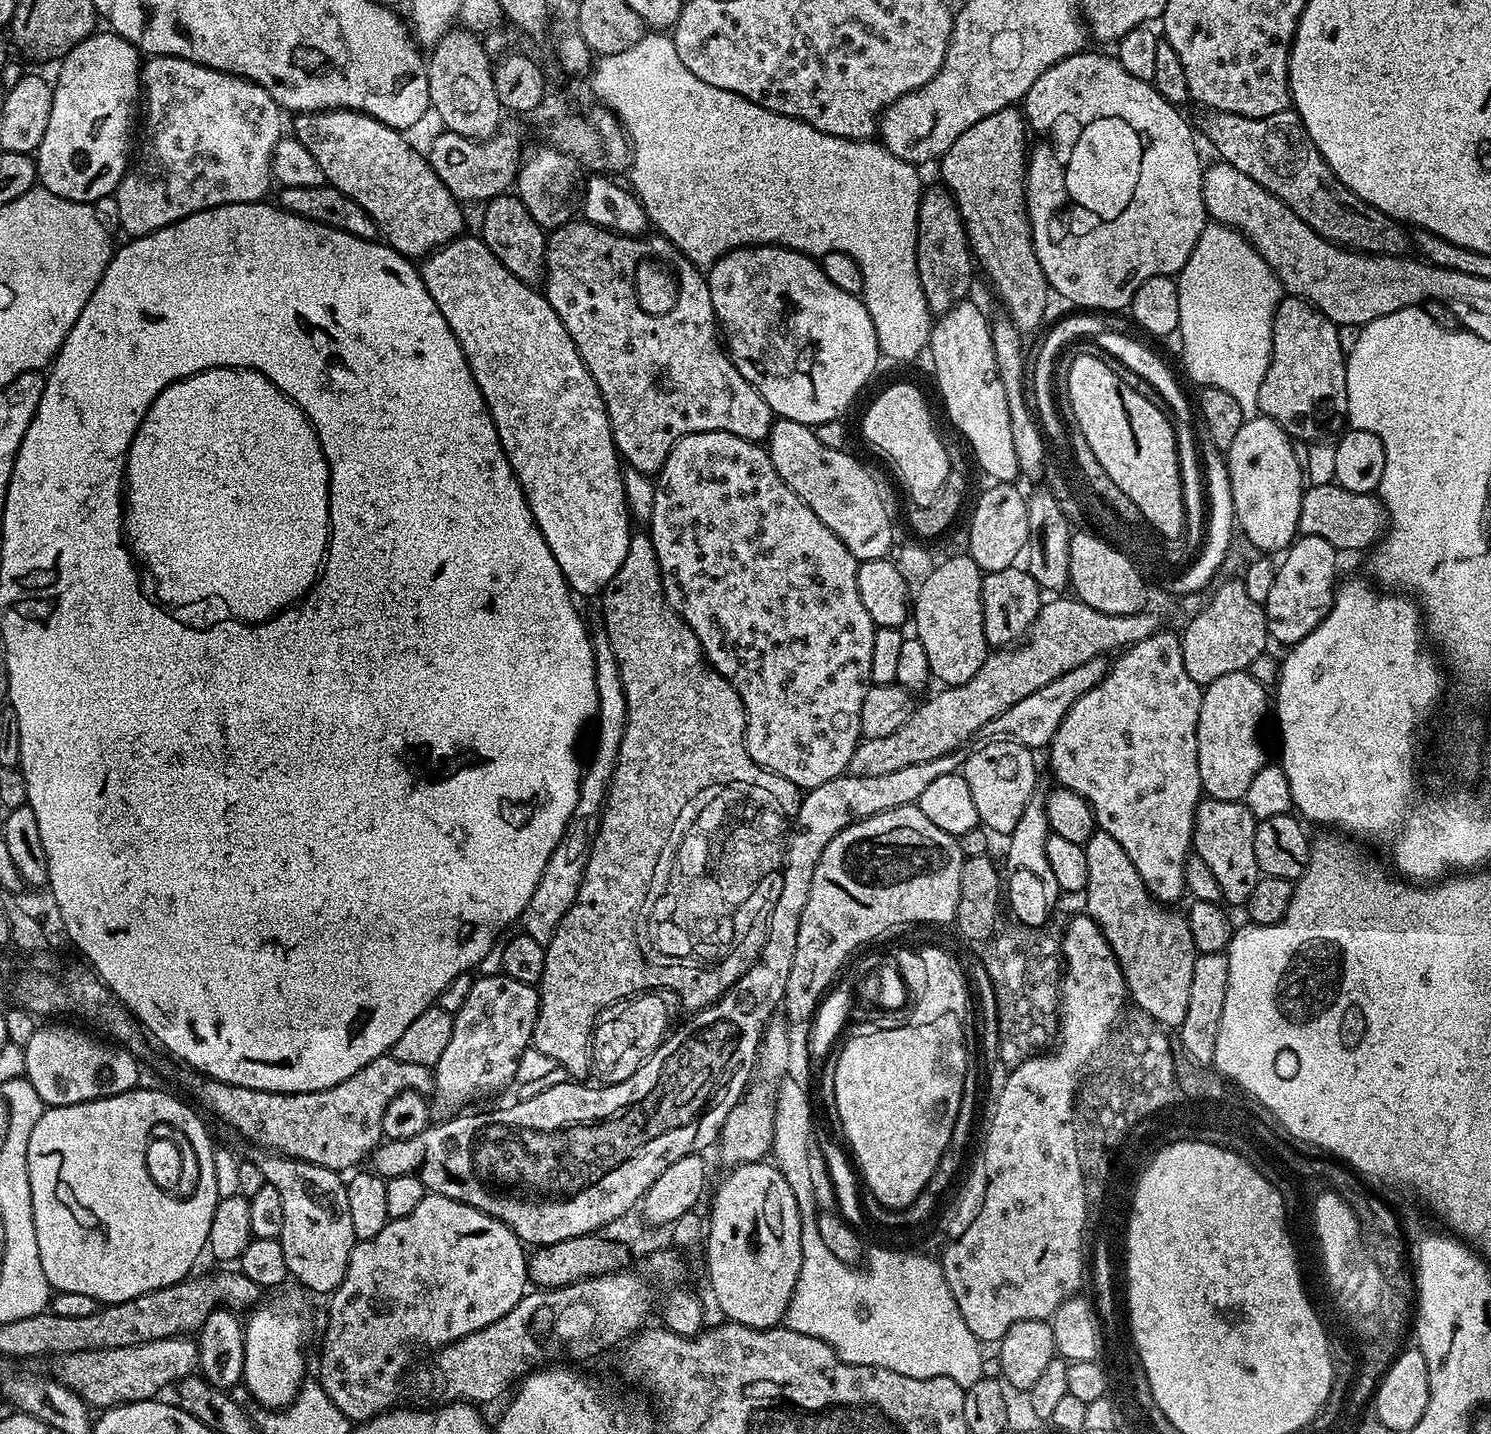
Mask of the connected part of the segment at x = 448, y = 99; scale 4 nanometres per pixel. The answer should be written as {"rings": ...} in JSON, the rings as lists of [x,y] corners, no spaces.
{"rings":[[[457,26],[447,32],[427,53],[428,66],[428,103],[438,110],[445,129],[454,134],[462,134],[468,140],[489,140],[495,132],[501,131],[500,115],[502,109],[498,102],[498,90],[494,90],[493,57],[486,54],[484,41],[477,33]]]}

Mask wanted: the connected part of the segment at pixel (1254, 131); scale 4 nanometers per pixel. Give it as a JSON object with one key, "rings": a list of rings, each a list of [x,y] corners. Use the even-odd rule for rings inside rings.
{"rings":[[[1295,109],[1279,111],[1265,119],[1246,118],[1229,112],[1204,115],[1202,130],[1220,154],[1219,159],[1254,178],[1254,182],[1272,196],[1286,202],[1320,236],[1354,252],[1369,252],[1371,256],[1399,256],[1409,251],[1409,237],[1408,240],[1404,237],[1405,229],[1397,221],[1362,202],[1358,194],[1342,185],[1314,146]]]}

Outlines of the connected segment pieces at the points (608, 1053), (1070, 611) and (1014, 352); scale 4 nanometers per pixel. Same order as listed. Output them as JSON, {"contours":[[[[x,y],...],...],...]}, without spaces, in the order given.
{"contours":[[[[644,990],[619,1004],[611,1004],[597,1020],[592,1030],[590,1064],[604,1084],[617,1084],[630,1078],[630,1074],[647,1062],[669,1035],[672,1012],[657,992]]],[[[1052,598],[1049,602],[1041,603],[1040,612],[1036,616],[1036,620],[1032,624],[1032,630],[1028,633],[1026,639],[1019,646],[1006,647],[999,650],[989,651],[986,659],[982,662],[981,668],[978,670],[978,674],[974,674],[974,678],[970,678],[970,682],[962,682],[961,684],[953,684],[951,686],[941,687],[941,692],[936,692],[924,705],[917,707],[913,711],[912,717],[905,722],[894,734],[886,734],[886,738],[870,738],[869,740],[861,739],[860,743],[856,745],[854,754],[850,758],[848,763],[848,772],[854,776],[873,776],[874,774],[890,774],[893,770],[902,770],[902,766],[914,766],[914,762],[930,762],[930,758],[942,758],[942,754],[950,754],[960,750],[960,747],[967,742],[971,736],[974,738],[980,736],[982,726],[986,726],[986,722],[990,722],[994,718],[998,718],[998,714],[1002,714],[1006,710],[1010,710],[1010,706],[1014,706],[1014,702],[1022,702],[1022,698],[1028,697],[1030,694],[1034,694],[1034,690],[1042,690],[1042,686],[1050,686],[1050,682],[1054,682],[1054,678],[1062,678],[1062,674],[1068,673],[1070,670],[1074,670],[1074,666],[1082,666],[1082,662],[1090,662],[1094,658],[1099,656],[1107,657],[1108,652],[1115,653],[1117,650],[1123,650],[1125,648],[1131,648],[1133,644],[1142,642],[1146,638],[1150,638],[1158,630],[1158,624],[1156,624],[1156,616],[1151,610],[1145,610],[1143,612],[1135,612],[1134,614],[1102,614],[1102,610],[1094,610],[1094,606],[1086,606],[1079,598],[1071,598],[1072,600],[1060,600],[1064,598]]],[[[1001,316],[997,321],[994,320],[991,325],[991,342],[994,345],[996,372],[1002,379],[1007,405],[1010,407],[1011,433],[1014,439],[1015,457],[1018,458],[1019,473],[1028,478],[1040,478],[1045,473],[1046,442],[1033,416],[1027,395],[1026,398],[1024,396],[1024,354],[1021,338],[1023,335],[1021,329],[1006,316]]]]}

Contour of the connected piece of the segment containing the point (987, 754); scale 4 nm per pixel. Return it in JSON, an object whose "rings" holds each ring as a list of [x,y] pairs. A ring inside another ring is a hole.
{"rings":[[[996,738],[984,742],[977,752],[972,752],[962,764],[962,775],[970,786],[970,794],[974,797],[974,807],[978,809],[978,818],[989,833],[1007,834],[1018,826],[1018,818],[1022,818],[1022,810],[1026,810],[1026,802],[1030,802],[1032,793],[1037,791],[1036,760],[1033,749],[1007,738]]]}

